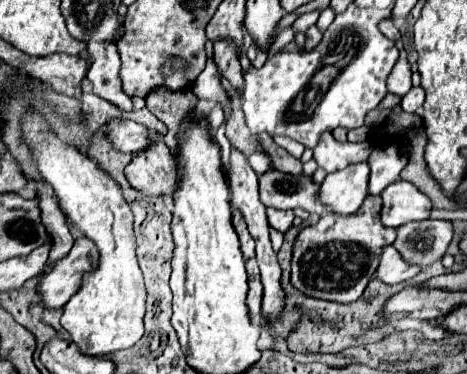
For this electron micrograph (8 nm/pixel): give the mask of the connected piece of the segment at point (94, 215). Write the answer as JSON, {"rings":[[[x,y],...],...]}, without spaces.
{"rings":[[[32,112],[24,114],[24,136],[32,144],[32,154],[38,162],[38,170],[44,176],[44,180],[54,188],[54,192],[60,200],[60,208],[68,214],[74,228],[78,228],[80,232],[84,232],[84,236],[94,240],[94,244],[100,250],[98,268],[94,272],[90,272],[88,276],[84,276],[84,284],[82,284],[80,292],[76,292],[70,298],[70,302],[64,306],[64,314],[60,318],[62,328],[70,334],[72,342],[86,356],[108,356],[116,350],[134,346],[144,334],[142,318],[144,318],[146,290],[144,290],[142,272],[140,272],[138,260],[136,260],[136,244],[134,244],[134,230],[132,230],[134,218],[132,218],[128,204],[122,198],[118,184],[114,182],[114,178],[110,178],[106,172],[102,172],[102,168],[92,158],[80,154],[76,148],[70,148],[58,136],[48,132],[38,114],[32,114]]]}

